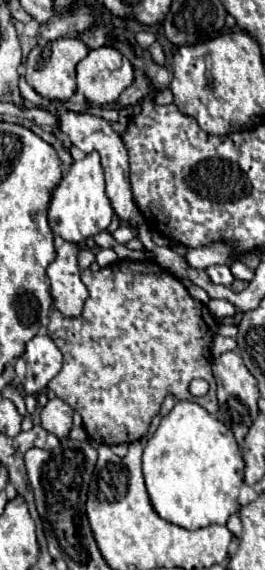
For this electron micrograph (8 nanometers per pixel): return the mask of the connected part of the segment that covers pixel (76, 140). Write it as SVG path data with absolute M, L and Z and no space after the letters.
M20 77L20 95L22 99L34 103L36 107L52 113L54 117L58 117L58 129L70 139L70 143L74 147L78 147L80 151L88 153L88 151L98 151L100 153L100 159L102 159L102 167L104 167L104 173L106 173L106 193L112 201L112 207L114 207L114 213L122 219L122 223L128 223L128 225L138 225L142 223L142 215L138 211L138 207L134 205L134 197L132 197L132 191L130 191L130 179L128 179L128 151L126 151L126 145L122 141L122 137L112 129L110 121L106 121L104 117L100 115L90 115L90 113L76 113L76 111L68 111L64 109L62 101L50 101L50 99L44 99L40 97L24 77Z

